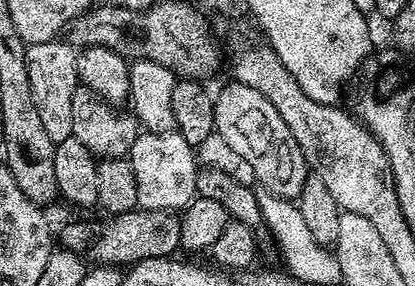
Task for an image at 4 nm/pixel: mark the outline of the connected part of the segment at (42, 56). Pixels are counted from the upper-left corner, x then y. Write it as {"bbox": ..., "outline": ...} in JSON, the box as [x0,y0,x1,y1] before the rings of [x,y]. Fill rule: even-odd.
{"bbox":[26,40,78,144],"outline":[[[66,40],[48,43],[32,43],[26,47],[28,84],[32,84],[32,100],[36,100],[36,112],[40,112],[49,138],[56,144],[74,136],[72,132],[72,92],[78,87],[78,50]]]}

